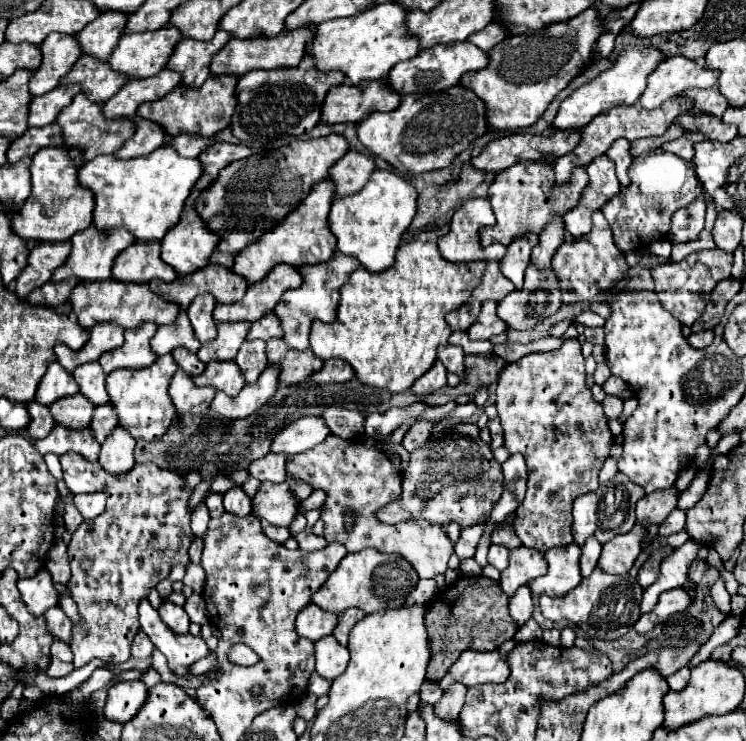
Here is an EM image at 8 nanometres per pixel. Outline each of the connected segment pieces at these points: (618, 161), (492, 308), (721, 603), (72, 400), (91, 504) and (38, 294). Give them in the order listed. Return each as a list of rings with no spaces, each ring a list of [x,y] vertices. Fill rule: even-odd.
[[[618,138],[616,142],[614,142],[614,146],[610,146],[610,150],[606,152],[612,160],[614,160],[614,164],[616,164],[616,176],[618,176],[618,180],[620,180],[620,184],[622,184],[622,188],[626,188],[630,182],[630,178],[628,178],[628,166],[632,164],[632,156],[630,156],[630,142],[626,140],[626,138]]]
[[[486,300],[482,304],[482,312],[480,312],[478,320],[470,326],[468,336],[470,336],[470,340],[488,340],[490,336],[504,334],[506,330],[508,330],[506,322],[502,322],[502,318],[498,318],[498,314],[496,314],[496,302]]]
[[[720,578],[718,582],[716,582],[716,586],[712,588],[712,596],[714,596],[714,602],[718,604],[718,608],[724,612],[724,614],[728,614],[728,608],[730,608],[730,596],[726,594],[726,590],[724,590],[724,580]]]
[[[72,394],[66,398],[60,398],[50,406],[50,412],[54,420],[66,428],[86,428],[92,422],[94,416],[94,404],[84,394]]]
[[[76,494],[74,504],[84,516],[84,520],[94,520],[98,514],[104,512],[106,496],[104,494]]]
[[[68,278],[66,282],[46,282],[38,290],[30,292],[28,302],[38,304],[38,306],[60,306],[68,300],[76,284],[78,284],[78,278]]]

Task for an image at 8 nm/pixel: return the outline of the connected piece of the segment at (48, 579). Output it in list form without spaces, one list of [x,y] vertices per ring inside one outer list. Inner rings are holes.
[[[46,568],[38,570],[38,574],[32,578],[20,580],[18,590],[20,590],[22,600],[28,606],[30,614],[34,614],[34,616],[42,616],[48,608],[58,604],[58,592],[56,592],[52,576]]]

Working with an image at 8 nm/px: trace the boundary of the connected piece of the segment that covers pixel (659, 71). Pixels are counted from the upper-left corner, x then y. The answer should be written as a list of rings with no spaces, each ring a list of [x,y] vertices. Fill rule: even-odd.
[[[672,56],[658,64],[658,68],[648,76],[648,86],[640,96],[638,104],[646,110],[658,108],[664,100],[674,98],[688,90],[690,86],[710,88],[718,80],[718,70],[696,64],[686,56]]]

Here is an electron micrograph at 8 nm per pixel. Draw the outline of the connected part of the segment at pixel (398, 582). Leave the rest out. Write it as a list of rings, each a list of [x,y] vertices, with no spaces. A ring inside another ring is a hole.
[[[366,548],[362,552],[346,554],[334,574],[330,574],[328,582],[314,594],[312,602],[318,604],[322,610],[340,614],[346,608],[360,608],[366,614],[378,610],[390,610],[404,606],[408,594],[416,588],[418,574],[410,562],[406,562],[398,554],[384,554],[374,548]]]

